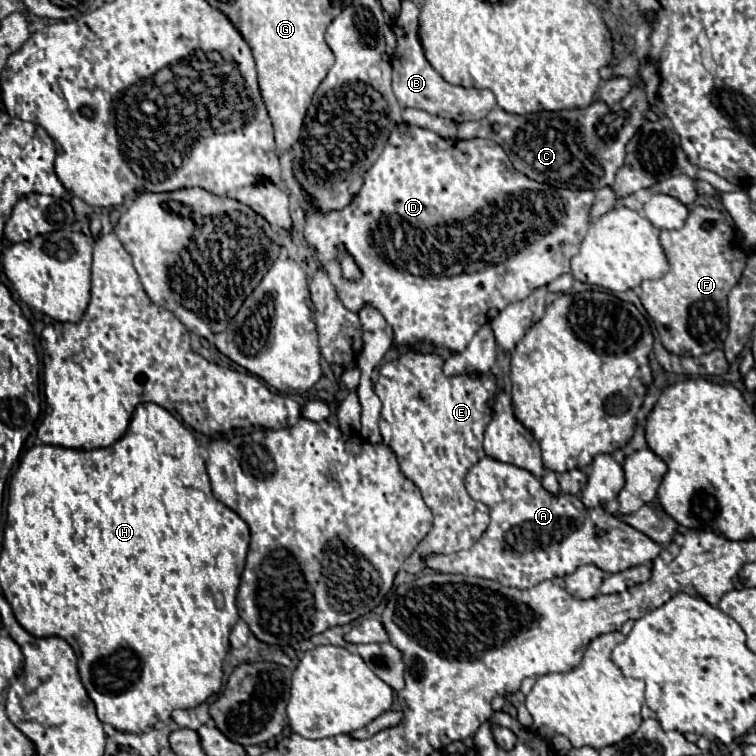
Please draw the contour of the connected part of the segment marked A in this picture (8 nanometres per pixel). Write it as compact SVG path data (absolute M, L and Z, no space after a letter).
M489 456L481 458L475 466L469 468L469 472L465 476L465 488L473 500L489 506L491 522L489 522L487 530L483 532L483 536L469 550L453 552L447 556L429 554L423 558L425 566L429 566L431 570L441 572L441 574L479 576L479 578L501 582L503 586L531 588L543 580L563 578L567 574L573 574L579 566L585 566L585 564L593 564L607 574L623 572L637 564L651 564L661 552L661 546L657 542L653 542L639 530L625 524L619 516L613 516L611 512L607 512L605 506L597 506L597 508L589 510L587 506L583 506L583 502L577 494L561 494L561 492L549 494L541 486L541 480L535 478L531 472L517 468L513 464L503 464Z

